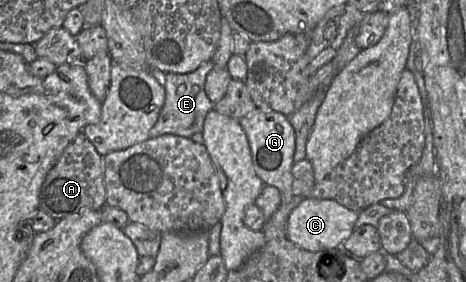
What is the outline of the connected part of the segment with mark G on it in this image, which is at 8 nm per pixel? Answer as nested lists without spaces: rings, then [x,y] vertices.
[[[257,108],[254,112],[238,120],[249,140],[253,166],[264,185],[276,187],[281,194],[281,204],[276,212],[266,221],[263,232],[267,241],[287,238],[286,225],[290,213],[298,206],[301,199],[293,194],[292,168],[295,154],[295,130],[289,118],[271,108]]]

